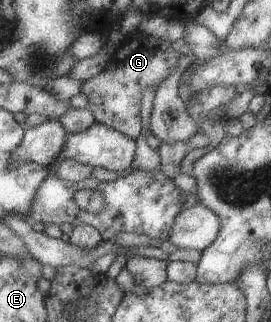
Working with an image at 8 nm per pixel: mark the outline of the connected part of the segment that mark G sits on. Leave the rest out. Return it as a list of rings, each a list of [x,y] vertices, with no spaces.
[[[134,30],[125,36],[120,47],[110,57],[110,62],[82,83],[80,93],[84,93],[88,99],[87,107],[96,121],[136,140],[142,132],[142,92],[147,87],[160,86],[177,68],[180,56],[170,41]]]

